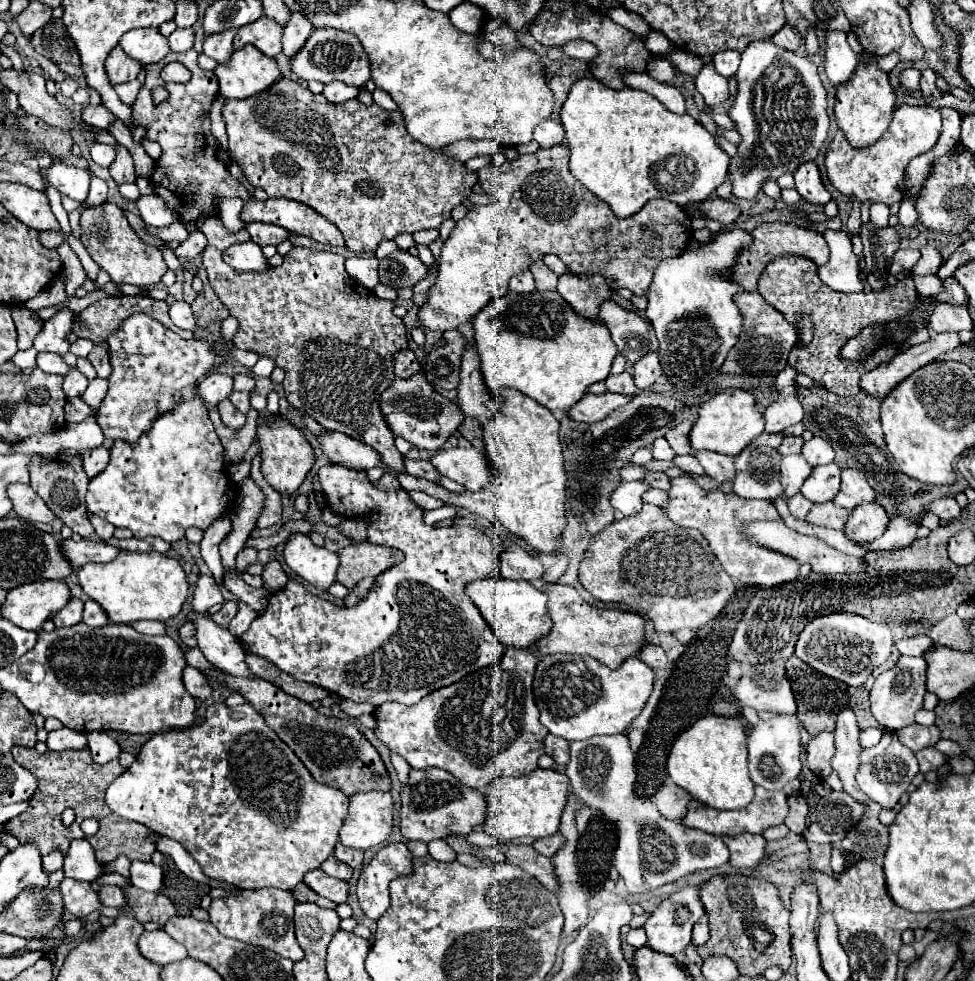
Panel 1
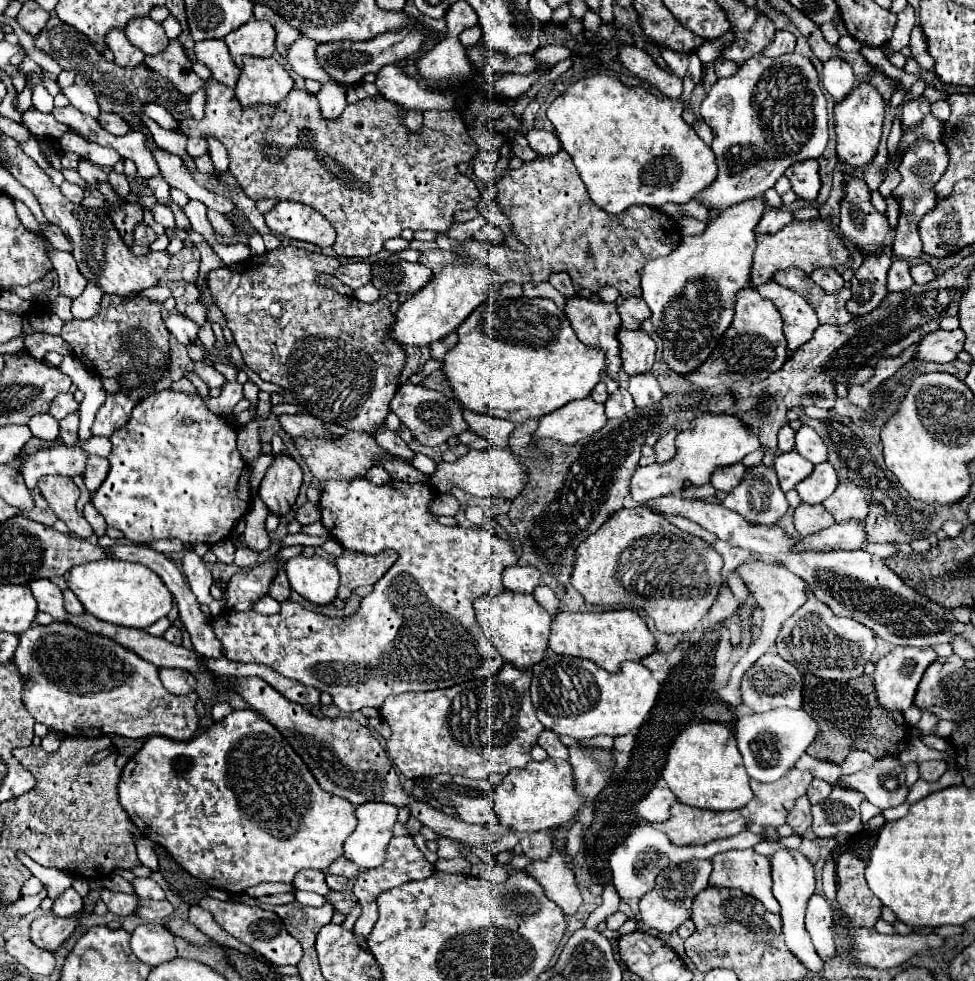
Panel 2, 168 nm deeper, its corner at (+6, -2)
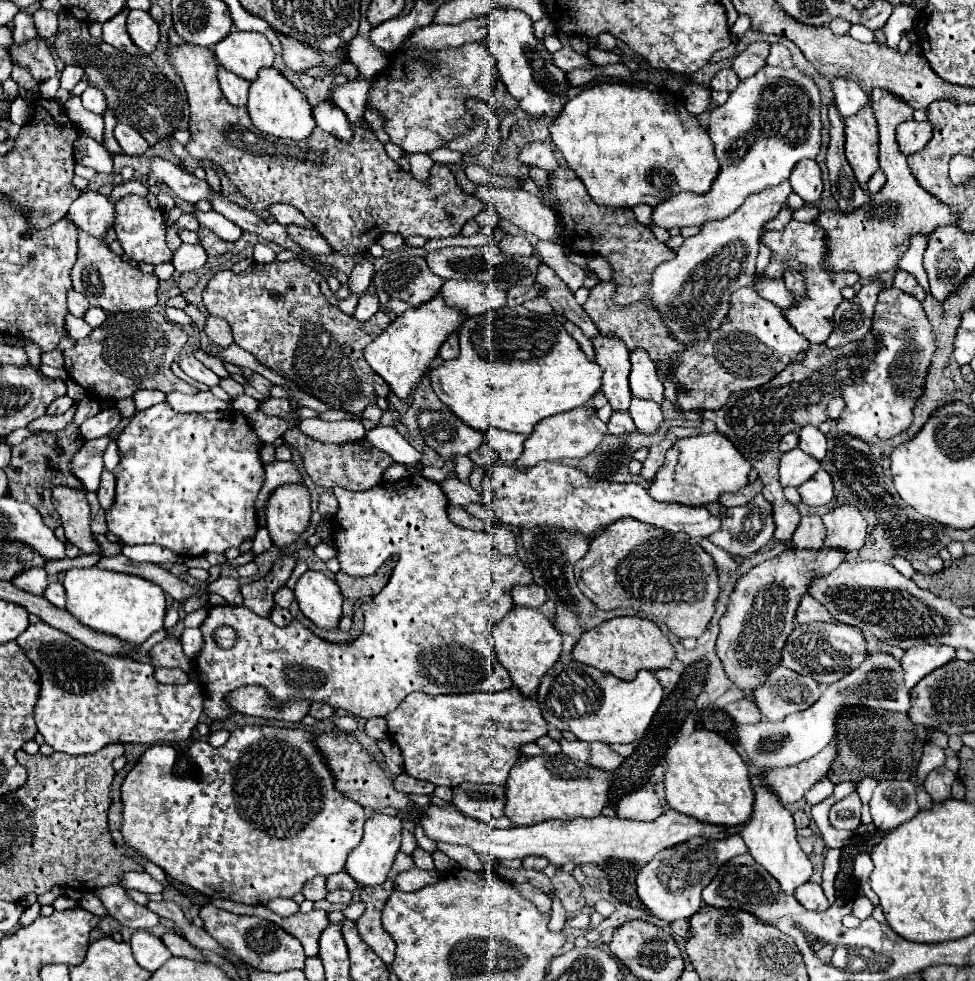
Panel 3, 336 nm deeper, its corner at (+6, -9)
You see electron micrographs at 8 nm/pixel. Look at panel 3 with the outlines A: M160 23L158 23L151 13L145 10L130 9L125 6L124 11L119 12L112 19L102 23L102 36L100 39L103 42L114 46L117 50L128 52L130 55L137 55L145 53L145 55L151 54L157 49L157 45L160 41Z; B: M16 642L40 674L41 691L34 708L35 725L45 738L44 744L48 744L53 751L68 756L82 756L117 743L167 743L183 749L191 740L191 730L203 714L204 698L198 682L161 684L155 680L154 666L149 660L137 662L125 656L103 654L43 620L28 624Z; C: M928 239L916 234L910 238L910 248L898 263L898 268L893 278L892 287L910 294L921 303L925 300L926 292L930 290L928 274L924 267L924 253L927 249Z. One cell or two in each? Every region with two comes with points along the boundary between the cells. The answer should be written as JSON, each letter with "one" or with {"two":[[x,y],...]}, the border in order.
{"A":{"two":[[130,9],[125,21],[126,32],[142,52]]},"B":"one","C":{"two":[[899,269],[902,268],[908,271],[923,289]]}}

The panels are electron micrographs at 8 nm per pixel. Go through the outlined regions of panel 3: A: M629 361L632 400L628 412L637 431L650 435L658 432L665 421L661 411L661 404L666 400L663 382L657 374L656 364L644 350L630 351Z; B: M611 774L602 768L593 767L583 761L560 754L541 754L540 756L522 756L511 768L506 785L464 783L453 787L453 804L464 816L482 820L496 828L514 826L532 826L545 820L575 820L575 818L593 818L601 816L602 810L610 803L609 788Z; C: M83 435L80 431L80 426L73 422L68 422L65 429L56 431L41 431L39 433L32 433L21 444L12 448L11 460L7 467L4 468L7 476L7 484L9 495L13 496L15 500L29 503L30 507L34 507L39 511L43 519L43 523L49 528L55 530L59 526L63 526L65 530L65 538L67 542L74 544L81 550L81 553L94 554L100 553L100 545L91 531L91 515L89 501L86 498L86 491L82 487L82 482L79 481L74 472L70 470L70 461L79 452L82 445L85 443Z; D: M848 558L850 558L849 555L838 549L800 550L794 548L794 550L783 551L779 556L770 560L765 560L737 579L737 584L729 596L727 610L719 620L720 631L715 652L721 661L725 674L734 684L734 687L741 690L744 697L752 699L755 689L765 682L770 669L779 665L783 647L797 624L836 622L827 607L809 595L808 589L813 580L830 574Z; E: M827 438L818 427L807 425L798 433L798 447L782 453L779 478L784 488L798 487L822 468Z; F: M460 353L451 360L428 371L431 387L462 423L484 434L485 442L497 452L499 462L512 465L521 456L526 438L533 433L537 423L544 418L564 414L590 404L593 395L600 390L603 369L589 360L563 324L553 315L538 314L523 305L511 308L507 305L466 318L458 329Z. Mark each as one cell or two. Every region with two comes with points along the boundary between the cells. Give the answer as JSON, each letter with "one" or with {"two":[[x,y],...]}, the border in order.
{"A":{"two":[[632,397],[650,399],[660,405]]},"B":{"two":[[506,785],[504,813],[514,825]]},"C":{"two":[[83,491],[65,485],[57,485],[51,491],[52,504],[62,524]]},"D":{"two":[[808,593],[801,598],[797,605],[795,613],[795,621],[797,623]]},"E":{"two":[[798,447],[809,454],[820,461]]},"F":{"two":[[484,434],[490,428],[495,428],[518,432],[527,436]]}}

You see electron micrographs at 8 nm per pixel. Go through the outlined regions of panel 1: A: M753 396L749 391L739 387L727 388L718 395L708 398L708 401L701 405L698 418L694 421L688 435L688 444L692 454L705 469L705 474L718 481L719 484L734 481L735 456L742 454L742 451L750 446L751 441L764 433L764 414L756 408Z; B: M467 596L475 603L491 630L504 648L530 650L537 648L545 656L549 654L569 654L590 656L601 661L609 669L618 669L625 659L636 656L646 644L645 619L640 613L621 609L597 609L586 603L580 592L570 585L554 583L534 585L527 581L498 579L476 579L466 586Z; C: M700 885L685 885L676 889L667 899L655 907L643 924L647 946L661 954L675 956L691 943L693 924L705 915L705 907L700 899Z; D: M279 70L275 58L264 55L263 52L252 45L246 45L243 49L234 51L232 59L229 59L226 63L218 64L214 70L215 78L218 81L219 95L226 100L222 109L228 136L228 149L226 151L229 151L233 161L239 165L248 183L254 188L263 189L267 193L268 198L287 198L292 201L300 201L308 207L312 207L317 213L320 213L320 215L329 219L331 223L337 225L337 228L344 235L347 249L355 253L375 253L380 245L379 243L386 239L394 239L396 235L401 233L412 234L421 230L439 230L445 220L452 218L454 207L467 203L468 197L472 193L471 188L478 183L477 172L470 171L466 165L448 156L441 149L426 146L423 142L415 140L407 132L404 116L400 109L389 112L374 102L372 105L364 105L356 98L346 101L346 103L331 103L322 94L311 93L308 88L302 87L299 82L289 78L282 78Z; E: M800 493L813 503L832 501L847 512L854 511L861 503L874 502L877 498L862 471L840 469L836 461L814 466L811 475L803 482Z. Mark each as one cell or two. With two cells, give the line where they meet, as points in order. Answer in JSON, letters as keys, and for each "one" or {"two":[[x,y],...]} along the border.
{"A":{"two":[[694,454],[698,451],[710,450],[734,456]]},"B":{"two":[[539,585],[547,596],[547,614],[552,624],[548,633],[534,643],[535,647]]},"C":"one","D":{"two":[[282,78],[264,90],[246,98],[228,98],[226,100]]},"E":{"two":[[842,469],[840,471],[840,485],[832,500]]}}

